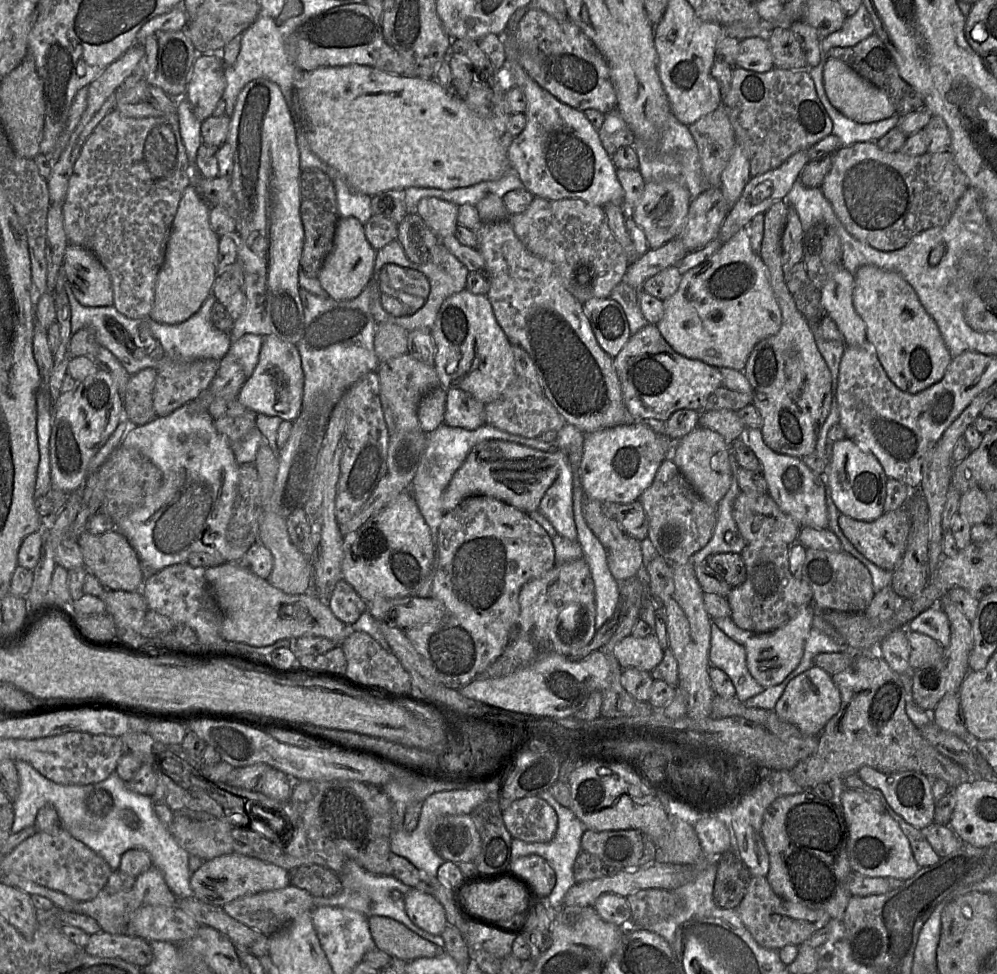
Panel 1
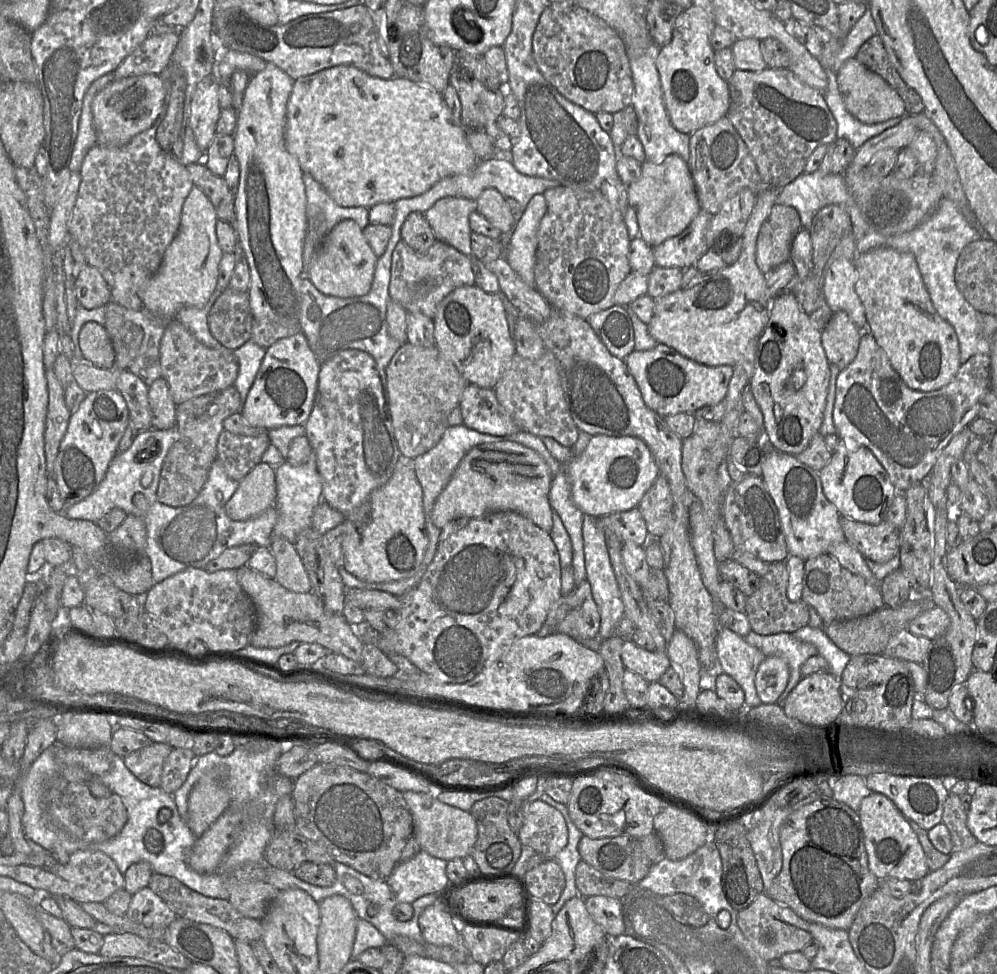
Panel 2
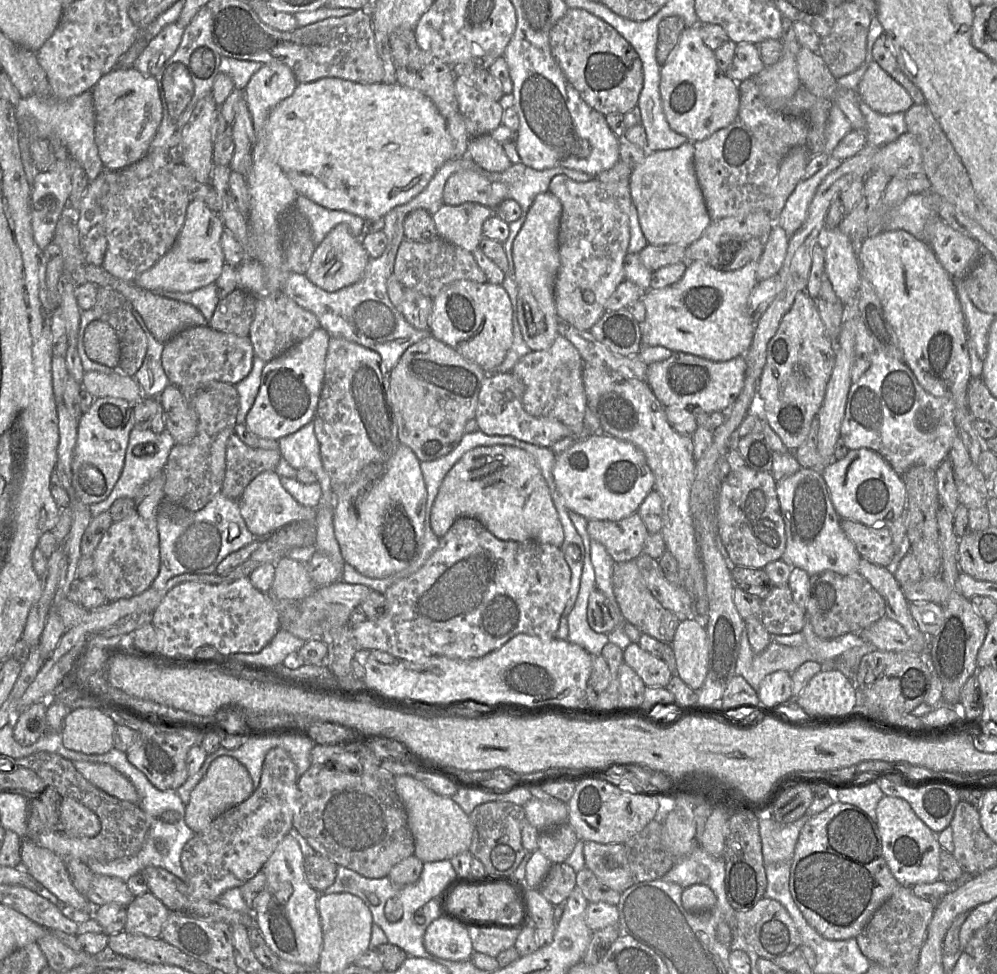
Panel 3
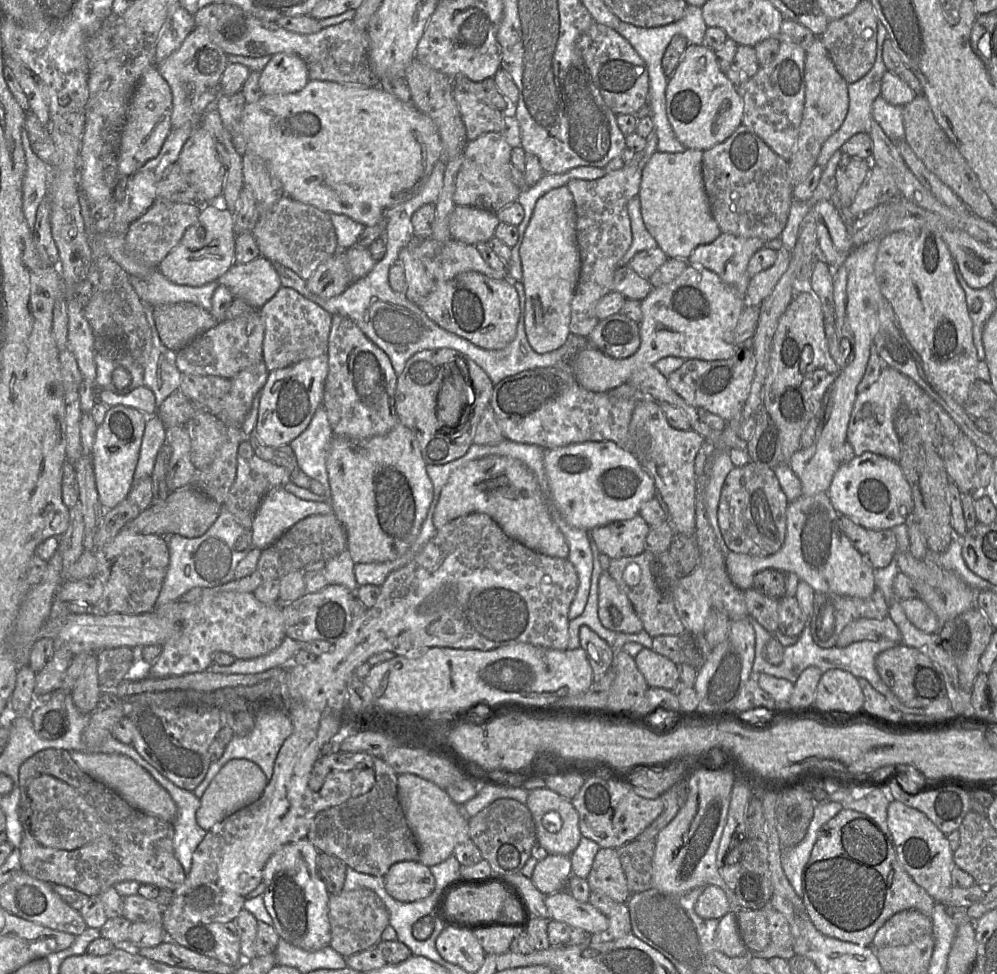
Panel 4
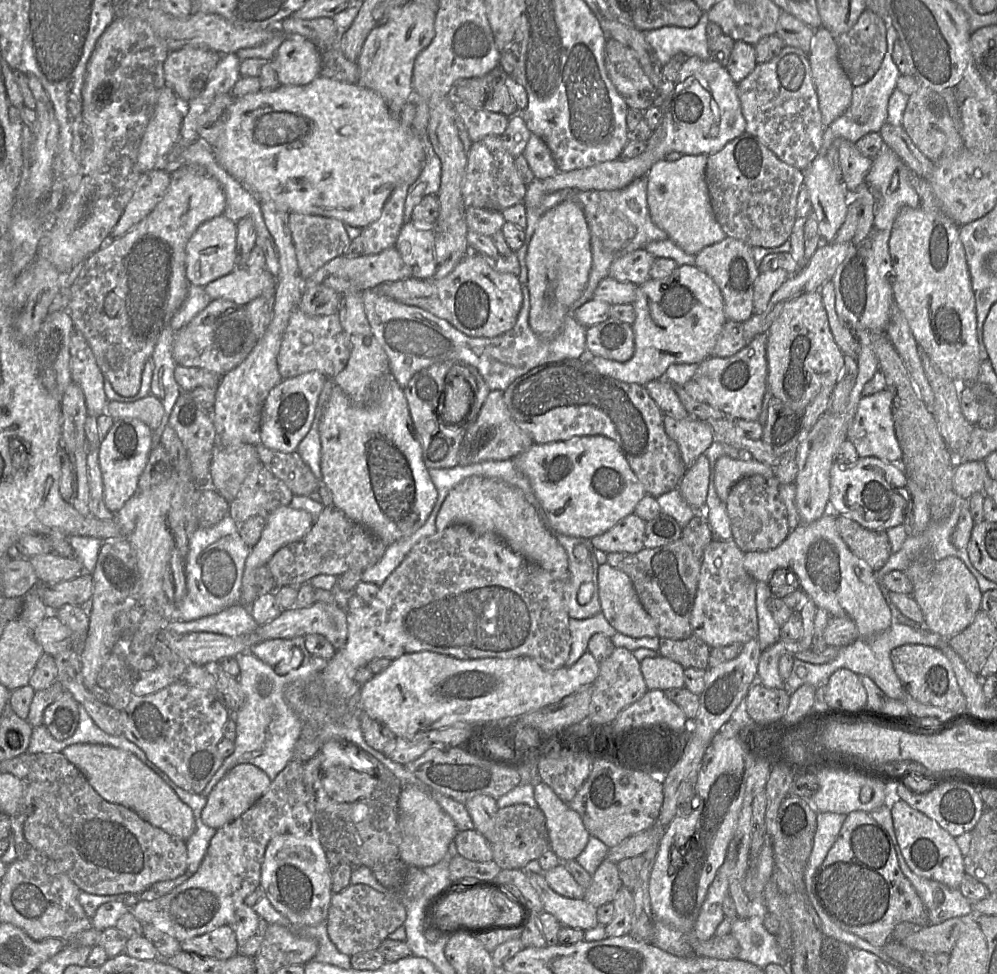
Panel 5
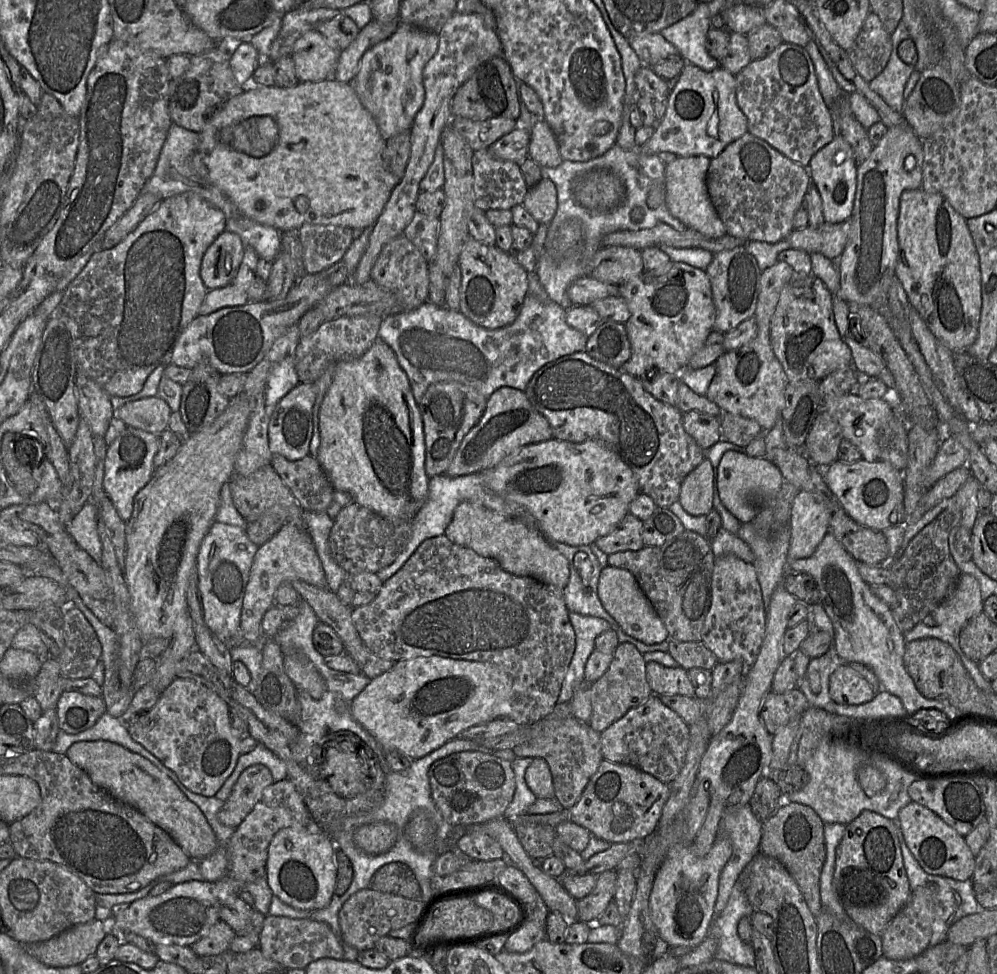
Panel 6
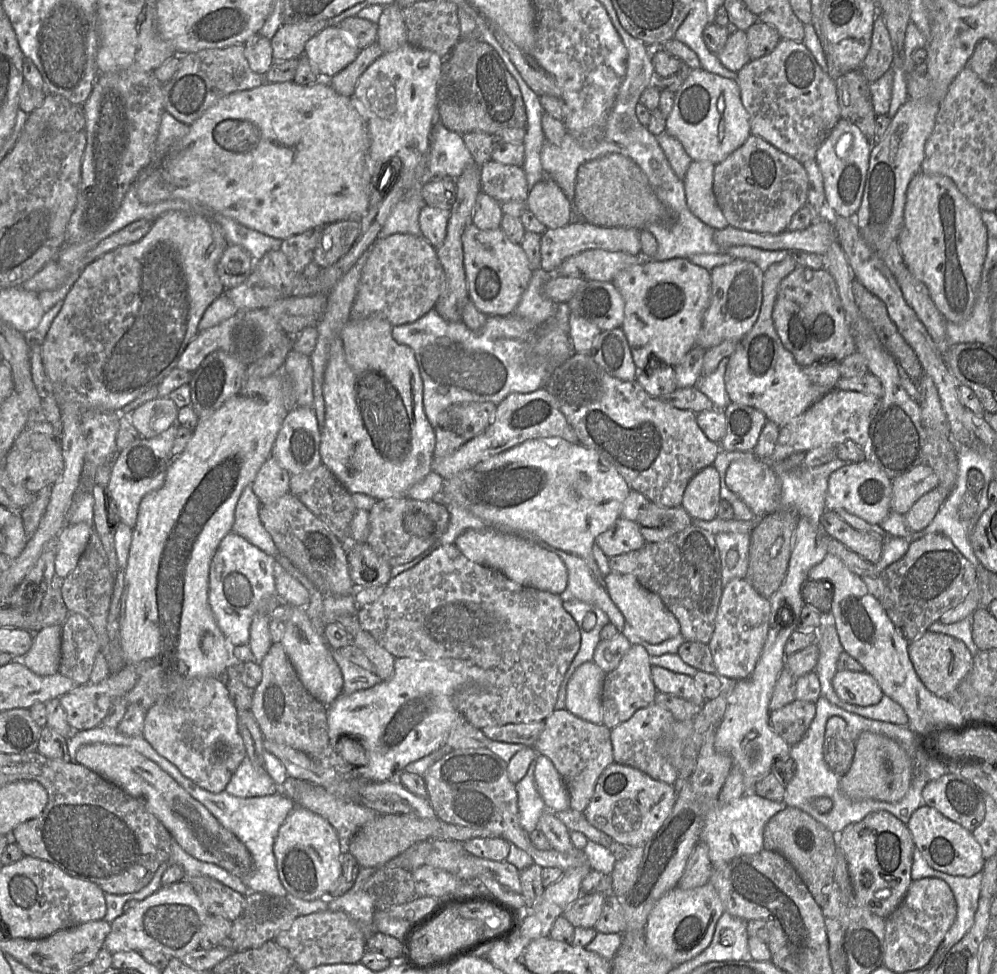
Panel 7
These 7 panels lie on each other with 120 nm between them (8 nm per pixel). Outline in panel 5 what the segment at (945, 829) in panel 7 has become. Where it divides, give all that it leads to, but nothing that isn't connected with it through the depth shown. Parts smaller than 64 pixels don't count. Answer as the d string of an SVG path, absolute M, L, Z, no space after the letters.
M901 799L891 808L897 842L909 868L918 876L958 889L965 874L964 856L955 838L936 821L912 808Z

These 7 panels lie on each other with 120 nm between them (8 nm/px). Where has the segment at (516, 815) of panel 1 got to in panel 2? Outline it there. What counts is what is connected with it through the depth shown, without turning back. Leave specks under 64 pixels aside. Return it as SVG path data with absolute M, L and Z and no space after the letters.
M538 799L526 808L518 838L544 859L554 859L568 843L568 828L557 809Z

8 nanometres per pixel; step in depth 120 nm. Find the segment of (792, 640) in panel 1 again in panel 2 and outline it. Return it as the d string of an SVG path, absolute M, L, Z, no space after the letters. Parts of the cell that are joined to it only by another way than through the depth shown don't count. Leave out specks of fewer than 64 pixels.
M775 656L766 657L755 675L755 687L763 704L775 704L789 680L788 664Z

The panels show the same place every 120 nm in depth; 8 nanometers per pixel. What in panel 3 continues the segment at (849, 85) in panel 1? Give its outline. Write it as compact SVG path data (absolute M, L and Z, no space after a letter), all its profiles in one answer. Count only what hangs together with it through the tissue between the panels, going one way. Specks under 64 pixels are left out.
M875 61L869 64L856 92L862 102L882 115L905 113L914 104L908 92Z

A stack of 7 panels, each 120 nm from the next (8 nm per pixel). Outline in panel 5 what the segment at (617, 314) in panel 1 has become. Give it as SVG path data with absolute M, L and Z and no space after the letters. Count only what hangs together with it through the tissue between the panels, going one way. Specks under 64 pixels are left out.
M616 318L587 328L586 349L592 356L617 362L627 362L634 355L634 331L632 325Z

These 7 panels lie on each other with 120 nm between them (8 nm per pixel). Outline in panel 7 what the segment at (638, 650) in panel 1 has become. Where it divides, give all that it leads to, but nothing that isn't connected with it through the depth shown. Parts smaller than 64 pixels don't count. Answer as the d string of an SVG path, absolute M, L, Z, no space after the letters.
M652 666L651 678L657 692L683 698L697 708L700 708L706 701L698 691L694 679L688 675L675 673L659 666Z

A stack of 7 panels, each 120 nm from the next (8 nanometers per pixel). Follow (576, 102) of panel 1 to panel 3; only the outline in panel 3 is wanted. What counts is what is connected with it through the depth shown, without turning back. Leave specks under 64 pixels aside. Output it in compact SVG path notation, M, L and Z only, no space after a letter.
M568 8L552 27L549 43L551 53L567 80L590 107L606 116L610 113L625 114L637 105L643 88L642 62L634 48L611 25L584 9Z

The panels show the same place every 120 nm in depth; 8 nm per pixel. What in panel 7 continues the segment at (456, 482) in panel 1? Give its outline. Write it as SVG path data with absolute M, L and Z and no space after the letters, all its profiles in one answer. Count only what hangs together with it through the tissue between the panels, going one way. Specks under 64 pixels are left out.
M484 529L467 530L454 544L470 560L500 571L517 584L560 596L568 584L566 565L558 555L541 547L540 542L544 541L529 532Z

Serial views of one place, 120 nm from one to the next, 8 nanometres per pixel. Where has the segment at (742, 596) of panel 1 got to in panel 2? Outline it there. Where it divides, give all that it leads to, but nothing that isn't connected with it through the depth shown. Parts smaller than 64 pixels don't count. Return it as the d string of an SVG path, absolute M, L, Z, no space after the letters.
M786 561L770 563L768 572L760 577L759 588L747 597L745 614L751 630L760 635L773 635L778 633L793 633L808 625L808 605L799 600L790 601L787 597L788 569Z

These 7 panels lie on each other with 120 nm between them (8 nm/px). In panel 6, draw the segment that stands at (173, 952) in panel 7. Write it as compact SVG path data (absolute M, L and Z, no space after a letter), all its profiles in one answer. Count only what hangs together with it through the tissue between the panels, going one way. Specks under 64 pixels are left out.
M288 778L275 781L267 787L253 810L235 828L226 844L228 873L218 881L193 880L174 884L169 890L154 897L133 901L128 908L115 916L110 929L130 931L149 939L154 945L174 944L191 946L207 935L220 920L222 906L231 904L239 897L244 887L265 876L268 849L274 835L282 828L292 825L307 825L311 816L303 797Z

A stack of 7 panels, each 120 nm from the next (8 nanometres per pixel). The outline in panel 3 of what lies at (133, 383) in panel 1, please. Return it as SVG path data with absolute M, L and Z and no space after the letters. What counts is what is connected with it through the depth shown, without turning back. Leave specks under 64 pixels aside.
M170 384L159 395L159 399L163 407L165 430L173 436L176 443L188 443L197 433L197 417L185 401L181 389Z

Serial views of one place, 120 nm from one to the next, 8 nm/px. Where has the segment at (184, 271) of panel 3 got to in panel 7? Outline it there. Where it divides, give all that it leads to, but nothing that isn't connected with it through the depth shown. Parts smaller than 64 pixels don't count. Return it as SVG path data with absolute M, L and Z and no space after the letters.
M228 245L217 266L217 275L225 290L245 282L255 269L255 260L241 246Z

